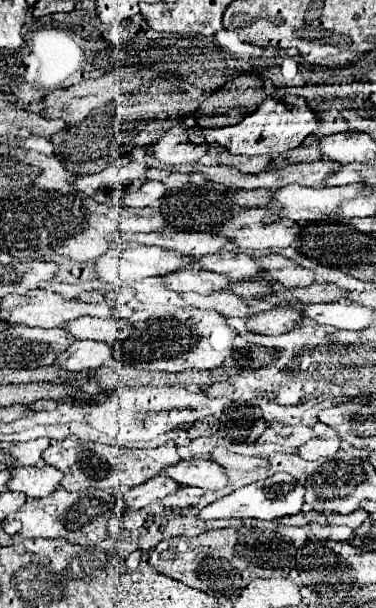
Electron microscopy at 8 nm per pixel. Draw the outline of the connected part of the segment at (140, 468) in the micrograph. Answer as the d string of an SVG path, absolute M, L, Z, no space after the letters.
M65 438L65 440L53 442L47 450L43 450L41 458L47 466L53 466L63 472L63 478L59 484L65 490L99 488L99 490L113 490L115 494L125 492L137 484L143 484L151 476L157 476L169 464L179 462L177 448L173 442L167 442L165 446L159 446L153 450L125 450L117 446L85 442L79 438Z

